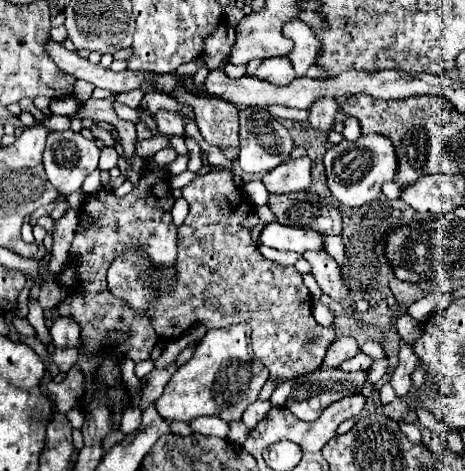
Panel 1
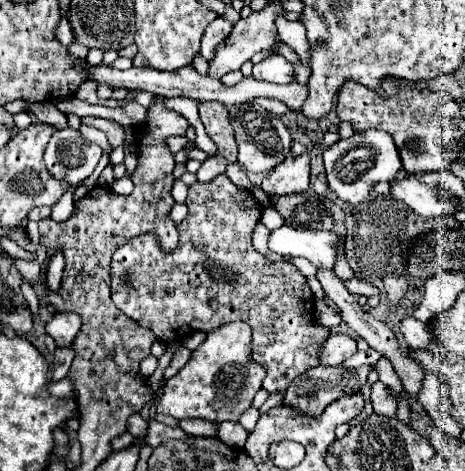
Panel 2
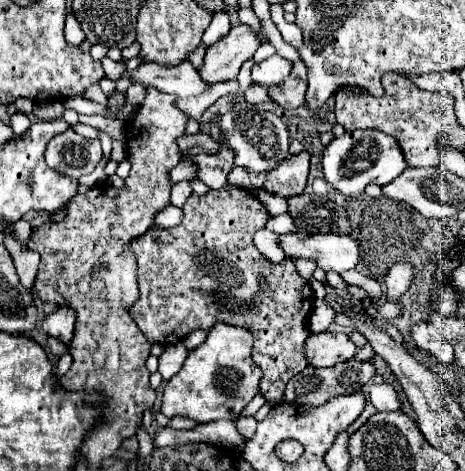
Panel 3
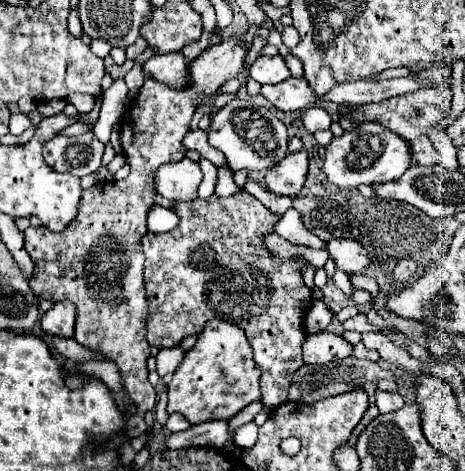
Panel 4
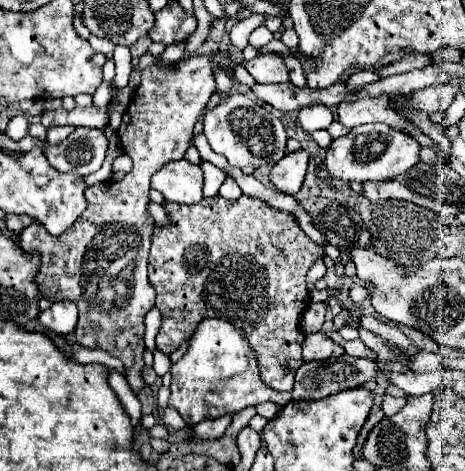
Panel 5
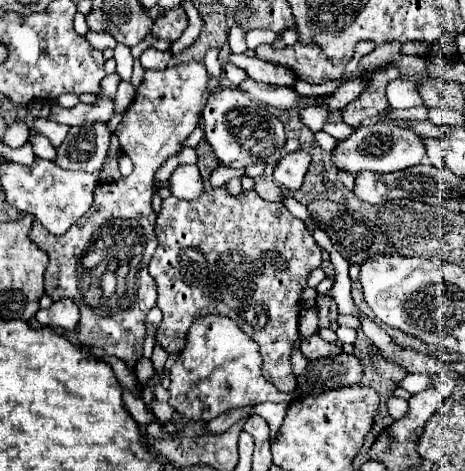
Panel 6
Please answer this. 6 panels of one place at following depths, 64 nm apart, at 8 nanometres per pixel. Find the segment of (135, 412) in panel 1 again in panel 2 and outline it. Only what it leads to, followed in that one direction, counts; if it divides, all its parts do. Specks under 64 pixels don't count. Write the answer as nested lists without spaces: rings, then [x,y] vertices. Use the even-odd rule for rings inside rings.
[[[132,414],[132,418],[128,418],[128,428],[126,428],[132,436],[144,436],[146,434],[146,420],[140,414]]]

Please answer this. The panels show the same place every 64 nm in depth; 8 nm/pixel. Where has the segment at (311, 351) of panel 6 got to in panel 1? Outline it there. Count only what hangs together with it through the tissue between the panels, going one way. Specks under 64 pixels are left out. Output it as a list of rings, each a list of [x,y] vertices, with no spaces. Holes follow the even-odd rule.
[[[342,336],[342,338],[336,338],[328,350],[326,350],[326,356],[324,356],[324,364],[330,366],[330,368],[338,368],[346,358],[352,358],[356,356],[360,350],[358,350],[358,342],[350,336]]]

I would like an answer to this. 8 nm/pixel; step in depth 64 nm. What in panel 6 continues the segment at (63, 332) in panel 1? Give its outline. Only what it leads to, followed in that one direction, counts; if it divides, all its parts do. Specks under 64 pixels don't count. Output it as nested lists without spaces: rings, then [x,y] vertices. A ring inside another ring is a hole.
[[[64,298],[54,302],[46,310],[38,310],[34,316],[46,328],[60,328],[60,330],[74,330],[78,324],[78,308],[72,300]]]

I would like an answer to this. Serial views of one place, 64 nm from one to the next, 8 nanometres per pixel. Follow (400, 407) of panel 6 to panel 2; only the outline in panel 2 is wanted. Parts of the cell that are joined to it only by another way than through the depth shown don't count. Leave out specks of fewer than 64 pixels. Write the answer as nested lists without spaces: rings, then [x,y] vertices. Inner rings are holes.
[[[381,381],[372,385],[371,403],[376,414],[396,418],[396,412],[398,412],[397,399],[389,393],[388,388]]]

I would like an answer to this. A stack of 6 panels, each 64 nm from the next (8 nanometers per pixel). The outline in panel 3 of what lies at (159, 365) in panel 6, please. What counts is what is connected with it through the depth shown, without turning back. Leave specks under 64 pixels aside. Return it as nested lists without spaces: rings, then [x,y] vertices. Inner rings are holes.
[[[180,342],[180,344],[172,344],[164,350],[164,354],[160,356],[160,366],[158,366],[158,372],[162,374],[164,380],[170,380],[180,368],[182,364],[186,362],[188,358],[188,350],[186,346]]]

